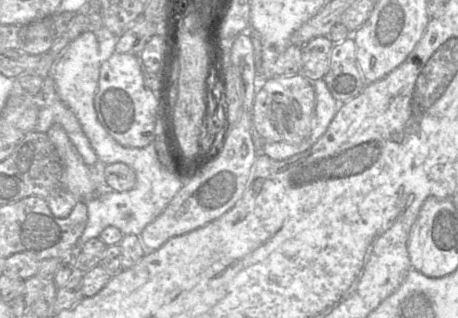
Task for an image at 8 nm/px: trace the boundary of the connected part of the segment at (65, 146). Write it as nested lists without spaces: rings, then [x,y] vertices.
[[[55,123],[49,128],[47,134],[55,145],[62,161],[62,184],[64,187],[70,193],[78,197],[80,200],[84,201],[88,201],[101,195],[102,193],[98,193],[97,191],[97,183],[92,180],[92,168],[85,164],[82,156],[79,154],[76,147],[69,139],[63,126],[59,123]]]

